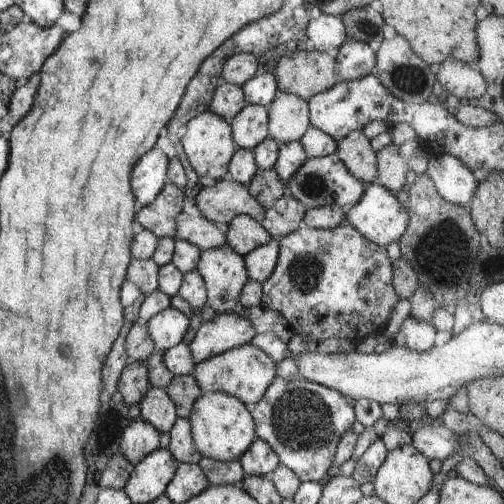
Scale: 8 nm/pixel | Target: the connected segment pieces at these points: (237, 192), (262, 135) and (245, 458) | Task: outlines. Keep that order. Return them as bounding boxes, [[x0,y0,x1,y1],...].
[[196,179,266,227],[229,104,269,151],[239,439,280,477]]

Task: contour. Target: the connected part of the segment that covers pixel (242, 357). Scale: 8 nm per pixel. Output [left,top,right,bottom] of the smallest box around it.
[192,343,277,410]

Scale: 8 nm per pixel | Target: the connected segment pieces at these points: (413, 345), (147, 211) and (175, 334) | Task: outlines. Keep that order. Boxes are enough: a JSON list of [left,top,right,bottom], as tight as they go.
[[393,316,436,353],[135,182,184,239],[145,308,189,352]]

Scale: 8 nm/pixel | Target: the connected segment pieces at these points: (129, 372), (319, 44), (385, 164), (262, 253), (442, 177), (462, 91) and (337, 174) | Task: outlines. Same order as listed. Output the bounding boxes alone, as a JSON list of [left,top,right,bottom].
[[117,361,151,406],[305,13,347,53],[373,143,409,195],[243,240,279,283],[426,155,479,209],[435,59,487,101],[286,153,368,210]]

